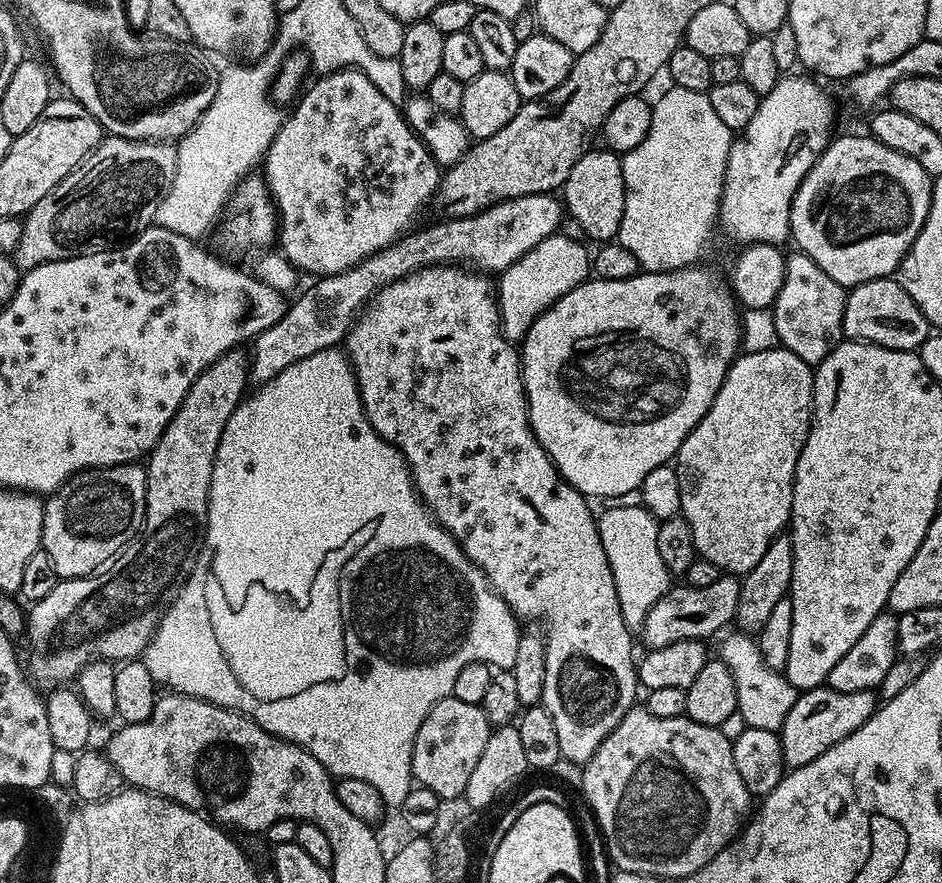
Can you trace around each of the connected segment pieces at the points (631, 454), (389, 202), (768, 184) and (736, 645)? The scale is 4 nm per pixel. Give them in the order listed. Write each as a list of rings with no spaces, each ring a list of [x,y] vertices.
[[[705,266],[679,268],[673,272],[641,271],[625,280],[597,280],[589,278],[576,289],[564,294],[551,308],[543,313],[530,326],[522,343],[519,345],[520,373],[524,383],[524,393],[528,403],[530,426],[534,430],[534,438],[546,450],[552,464],[560,471],[560,476],[570,486],[574,486],[585,498],[592,496],[616,496],[612,498],[628,498],[637,491],[640,483],[658,466],[668,464],[675,457],[677,449],[694,430],[698,422],[710,410],[733,360],[741,351],[740,325],[741,313],[736,313],[738,300],[733,289],[716,272]]]
[[[343,68],[337,72],[321,75],[316,79],[320,80],[314,81],[313,84],[311,81],[303,95],[295,101],[294,107],[291,109],[293,112],[289,116],[287,113],[283,117],[274,142],[270,142],[268,151],[264,154],[262,175],[265,182],[268,183],[268,194],[272,197],[272,203],[276,206],[279,251],[295,269],[299,271],[302,269],[314,274],[313,276],[321,277],[344,272],[358,262],[362,262],[367,256],[373,256],[375,252],[389,248],[391,244],[405,235],[415,225],[412,223],[419,218],[420,211],[427,204],[429,207],[433,203],[436,187],[440,185],[442,168],[419,136],[413,132],[404,118],[403,111],[397,104],[390,102],[390,98],[383,96],[378,91],[378,86],[374,86],[374,82],[370,82],[370,78],[366,78],[364,72],[359,72],[357,68]]]
[[[785,75],[766,94],[760,98],[758,110],[754,110],[754,118],[733,139],[730,158],[724,175],[724,189],[720,199],[719,227],[732,240],[737,240],[740,246],[766,243],[783,245],[783,240],[789,239],[792,223],[792,203],[798,186],[806,178],[806,174],[816,165],[819,156],[828,149],[834,139],[832,127],[836,124],[836,108],[832,100],[815,84],[815,79],[804,76]]]
[[[739,630],[733,633],[724,644],[722,659],[734,674],[734,686],[738,690],[736,710],[742,714],[747,727],[779,733],[786,722],[786,714],[790,714],[790,706],[794,706],[798,690],[777,669],[766,666],[760,645],[751,635]]]

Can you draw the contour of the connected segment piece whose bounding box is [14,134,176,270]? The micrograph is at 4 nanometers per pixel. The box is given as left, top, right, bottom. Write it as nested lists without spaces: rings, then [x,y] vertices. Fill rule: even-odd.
[[[105,135],[100,145],[96,147],[85,160],[76,167],[76,169],[67,176],[62,182],[58,182],[58,186],[54,186],[54,190],[50,190],[50,194],[46,194],[46,198],[42,198],[42,202],[38,202],[23,217],[21,226],[21,240],[18,242],[14,251],[14,259],[21,269],[27,270],[34,266],[42,266],[46,262],[58,262],[66,258],[78,258],[82,254],[94,254],[95,252],[107,252],[115,249],[117,246],[129,241],[145,228],[149,227],[155,221],[156,211],[162,202],[162,198],[166,198],[166,194],[170,190],[170,186],[174,182],[174,174],[176,173],[176,150],[171,143],[157,142],[155,140],[127,140],[121,136]]]

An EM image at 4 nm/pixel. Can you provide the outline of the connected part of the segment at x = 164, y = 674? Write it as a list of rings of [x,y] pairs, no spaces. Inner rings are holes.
[[[339,347],[327,348],[322,350],[320,354],[310,354],[310,358],[302,358],[302,362],[294,362],[290,366],[286,366],[286,370],[282,370],[282,374],[278,374],[270,382],[259,385],[255,391],[253,396],[251,393],[247,398],[241,400],[240,405],[234,410],[234,414],[230,414],[230,422],[226,422],[226,430],[222,430],[222,438],[218,442],[218,450],[210,478],[208,526],[204,530],[204,546],[200,549],[200,556],[196,559],[196,565],[190,578],[185,582],[184,588],[178,594],[175,602],[165,610],[164,616],[156,628],[156,633],[152,635],[152,640],[145,646],[142,653],[144,665],[146,670],[150,670],[150,674],[156,679],[157,685],[164,687],[165,684],[168,687],[165,689],[181,696],[193,696],[199,700],[228,708],[232,712],[242,712],[245,716],[251,716],[254,722],[258,722],[258,726],[262,726],[262,730],[283,740],[288,740],[291,744],[297,744],[298,747],[314,754],[314,758],[318,758],[318,762],[322,762],[322,766],[333,777],[358,778],[361,782],[370,782],[370,786],[374,786],[374,790],[378,790],[378,794],[389,809],[399,809],[400,804],[406,802],[406,794],[410,794],[410,790],[414,787],[410,754],[414,750],[414,738],[418,738],[418,726],[422,726],[426,714],[430,714],[430,710],[435,704],[442,702],[447,696],[451,696],[454,690],[454,681],[457,680],[458,673],[463,667],[471,664],[486,664],[496,670],[499,668],[511,670],[514,666],[514,654],[518,650],[521,633],[521,629],[516,628],[517,617],[512,615],[506,602],[488,585],[484,571],[474,562],[470,562],[467,554],[460,549],[456,539],[434,519],[432,513],[425,508],[419,495],[413,494],[412,473],[409,472],[407,464],[402,462],[400,451],[377,434],[374,426],[370,426],[360,401],[360,391],[356,385],[356,375],[352,372],[352,363]]]

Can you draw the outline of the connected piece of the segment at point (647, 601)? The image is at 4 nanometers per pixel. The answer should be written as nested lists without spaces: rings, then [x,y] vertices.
[[[616,502],[612,508],[612,516],[600,516],[598,527],[602,546],[606,550],[606,558],[610,562],[610,570],[614,574],[614,582],[618,590],[618,602],[622,610],[622,618],[629,630],[641,627],[650,614],[654,602],[662,598],[670,587],[670,573],[666,570],[666,562],[658,550],[658,521],[648,513],[643,503]]]

